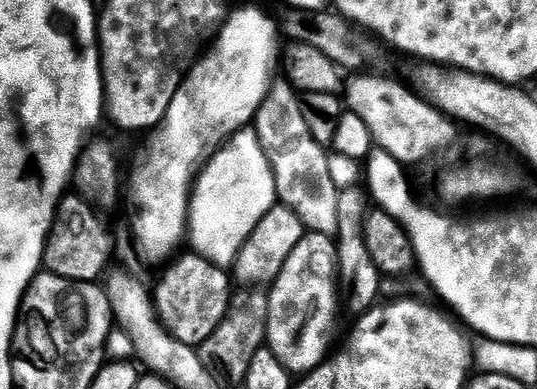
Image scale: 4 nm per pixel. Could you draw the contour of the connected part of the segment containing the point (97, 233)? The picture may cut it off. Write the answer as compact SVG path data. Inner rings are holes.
M67 195L59 203L54 218L54 227L46 239L44 268L51 277L59 280L73 280L79 286L89 286L107 271L106 263L114 252L114 240L106 224L94 213L95 207L81 195Z

